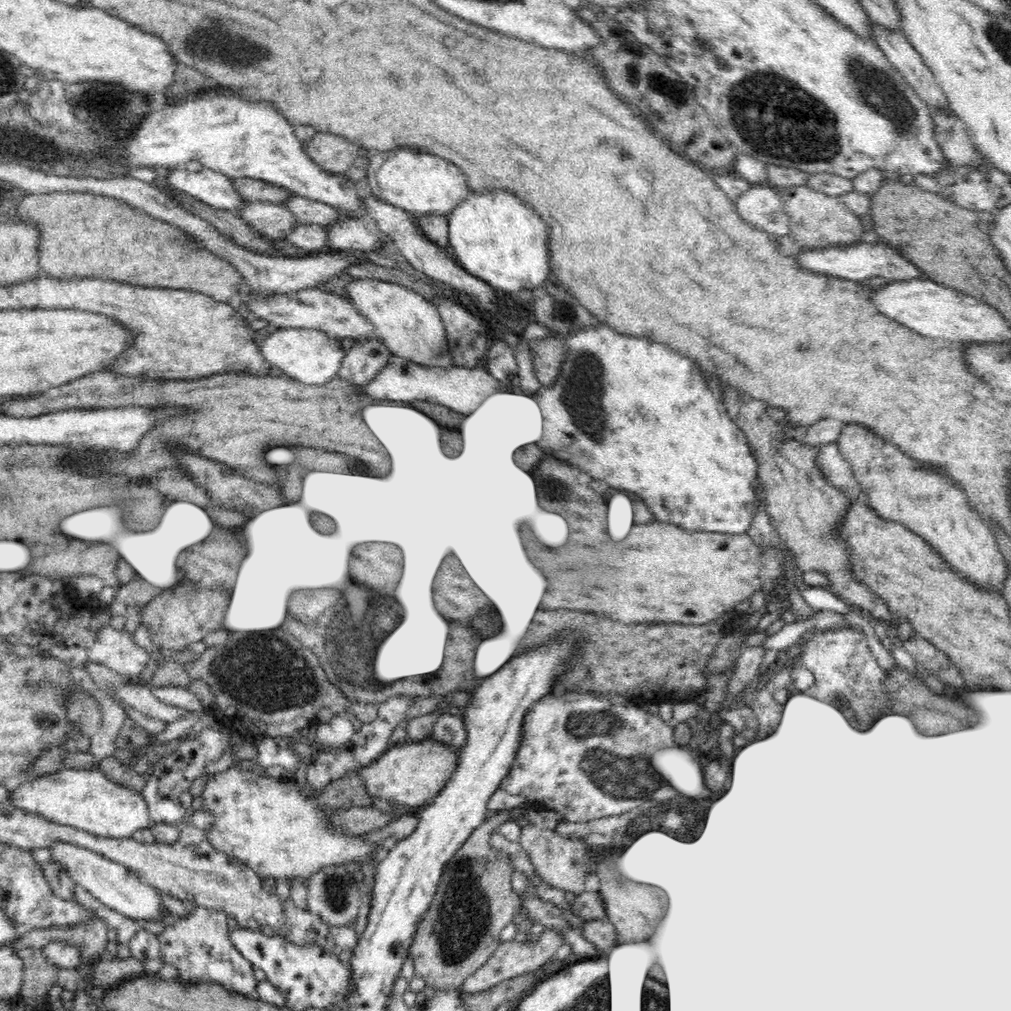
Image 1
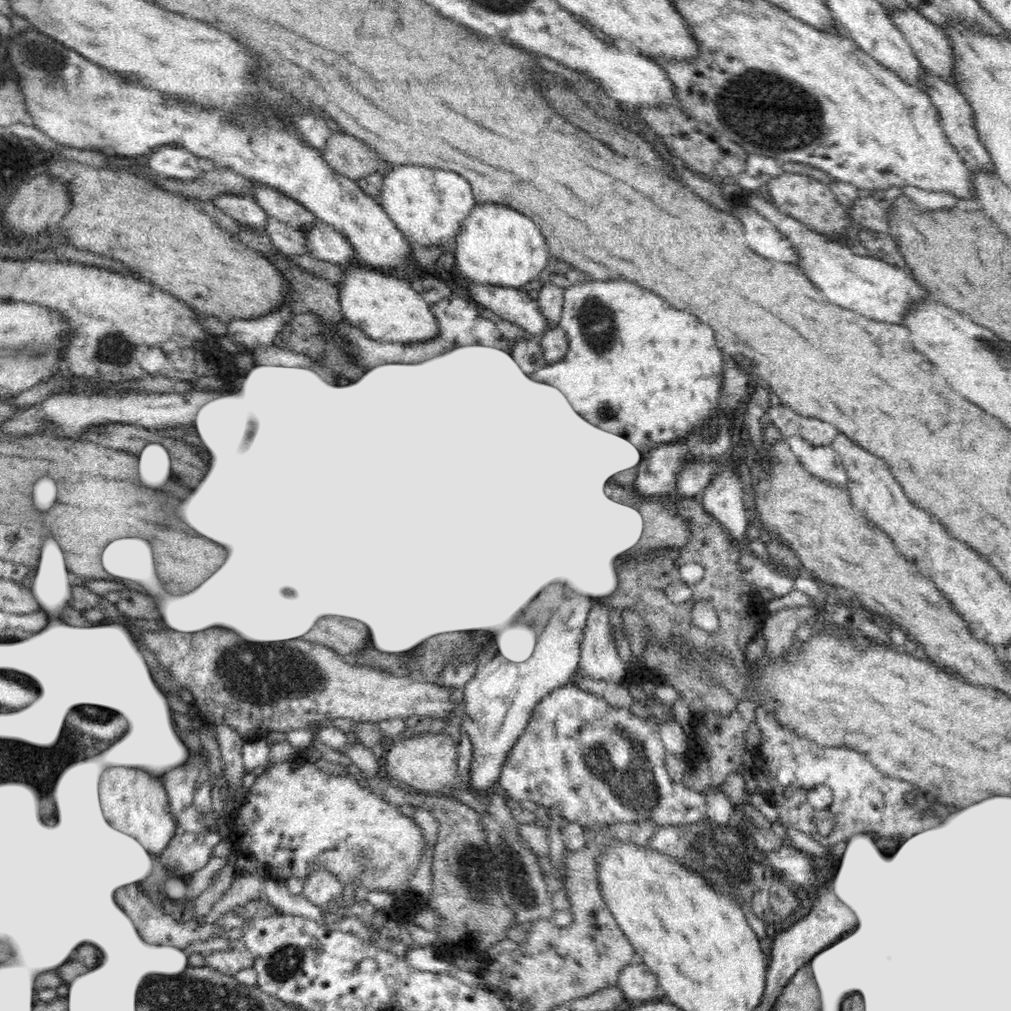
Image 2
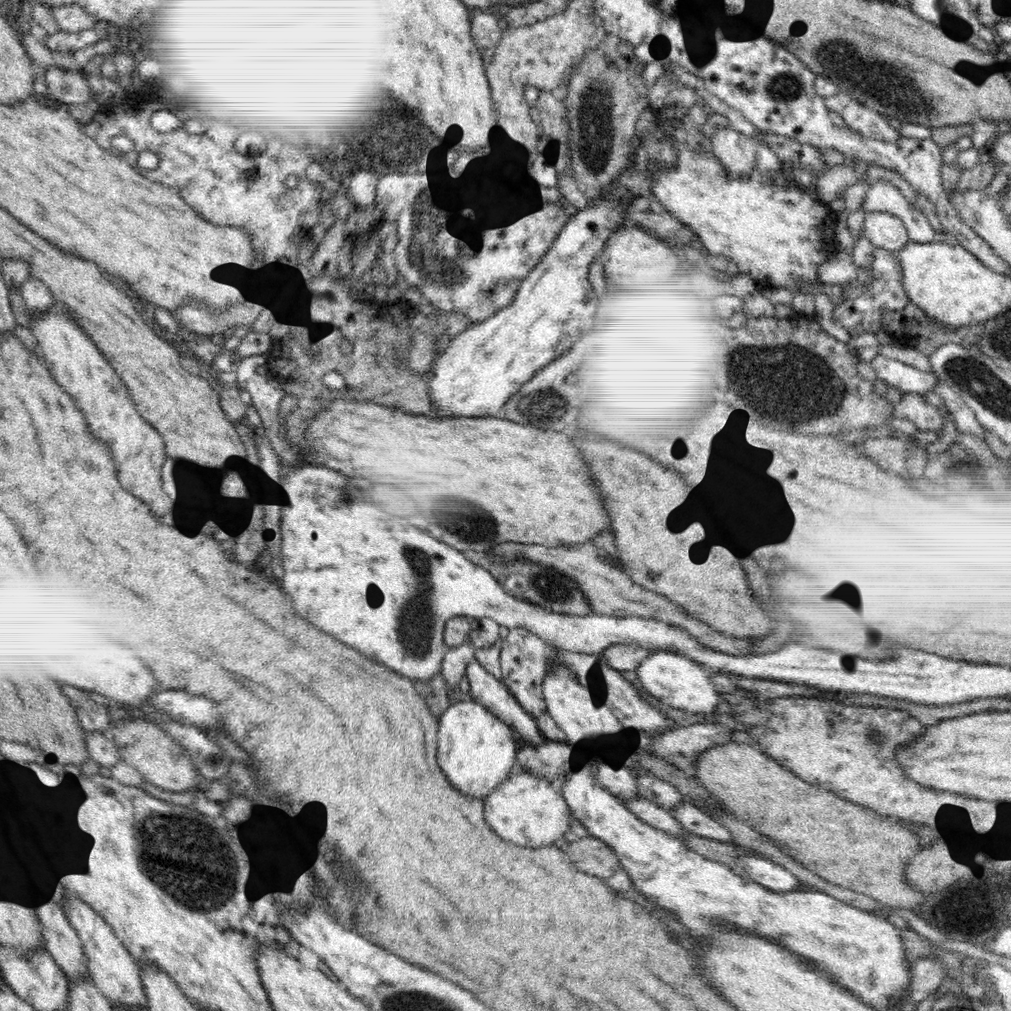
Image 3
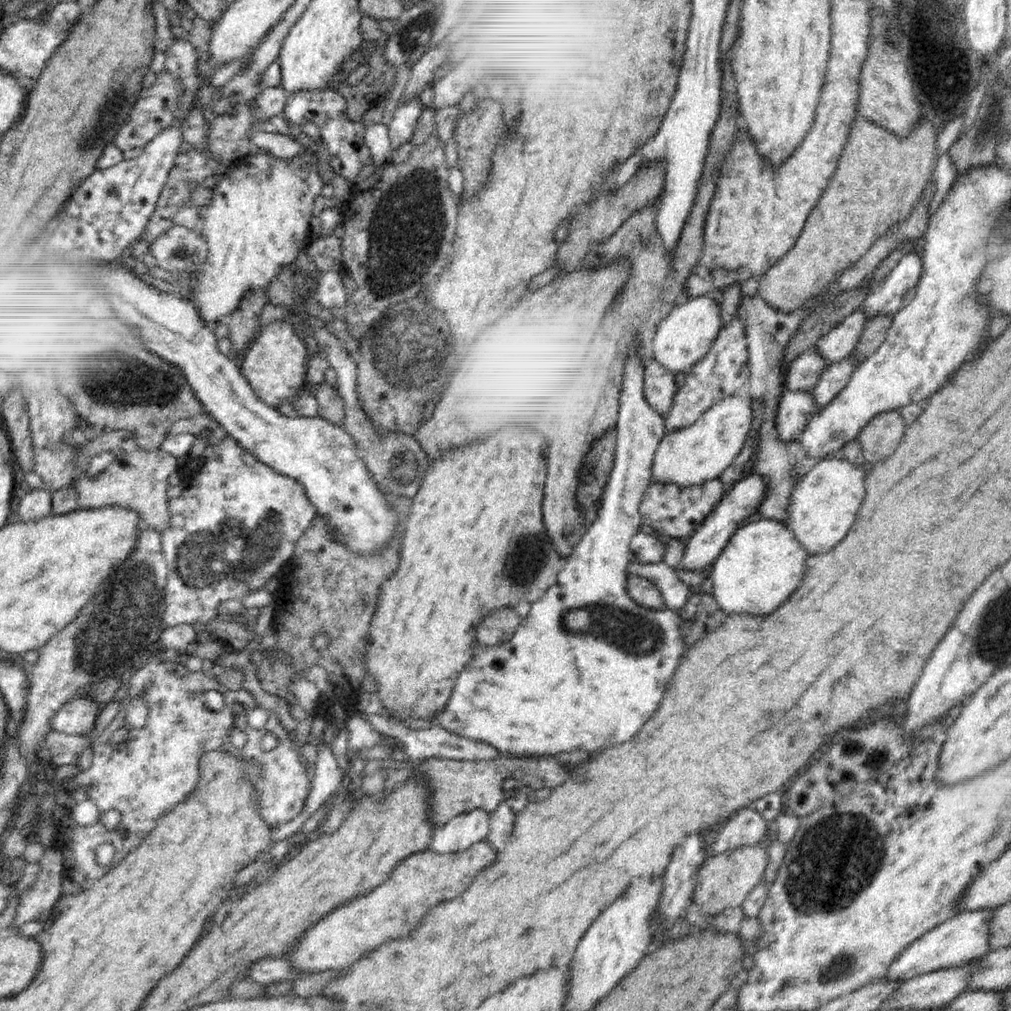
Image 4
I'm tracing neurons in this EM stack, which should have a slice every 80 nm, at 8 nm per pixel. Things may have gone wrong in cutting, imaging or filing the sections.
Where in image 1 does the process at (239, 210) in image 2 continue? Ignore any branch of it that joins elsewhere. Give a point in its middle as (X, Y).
(271, 220)

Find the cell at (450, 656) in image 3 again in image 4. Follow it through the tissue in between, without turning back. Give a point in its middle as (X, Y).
(675, 593)

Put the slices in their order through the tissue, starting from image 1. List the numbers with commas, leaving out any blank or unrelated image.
1, 4, 3, 2

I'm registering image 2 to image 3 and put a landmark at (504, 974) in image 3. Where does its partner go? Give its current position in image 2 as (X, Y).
(416, 34)

